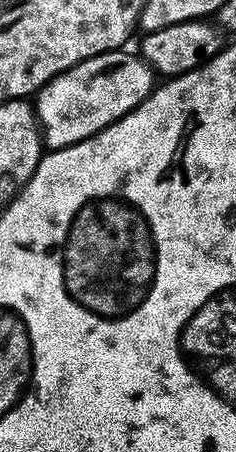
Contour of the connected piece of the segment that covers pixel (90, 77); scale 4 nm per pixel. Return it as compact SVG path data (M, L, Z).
M114 49L111 53L84 59L38 90L33 106L47 150L63 149L96 135L113 121L128 115L149 93L154 92L154 70L137 52L126 52Z

